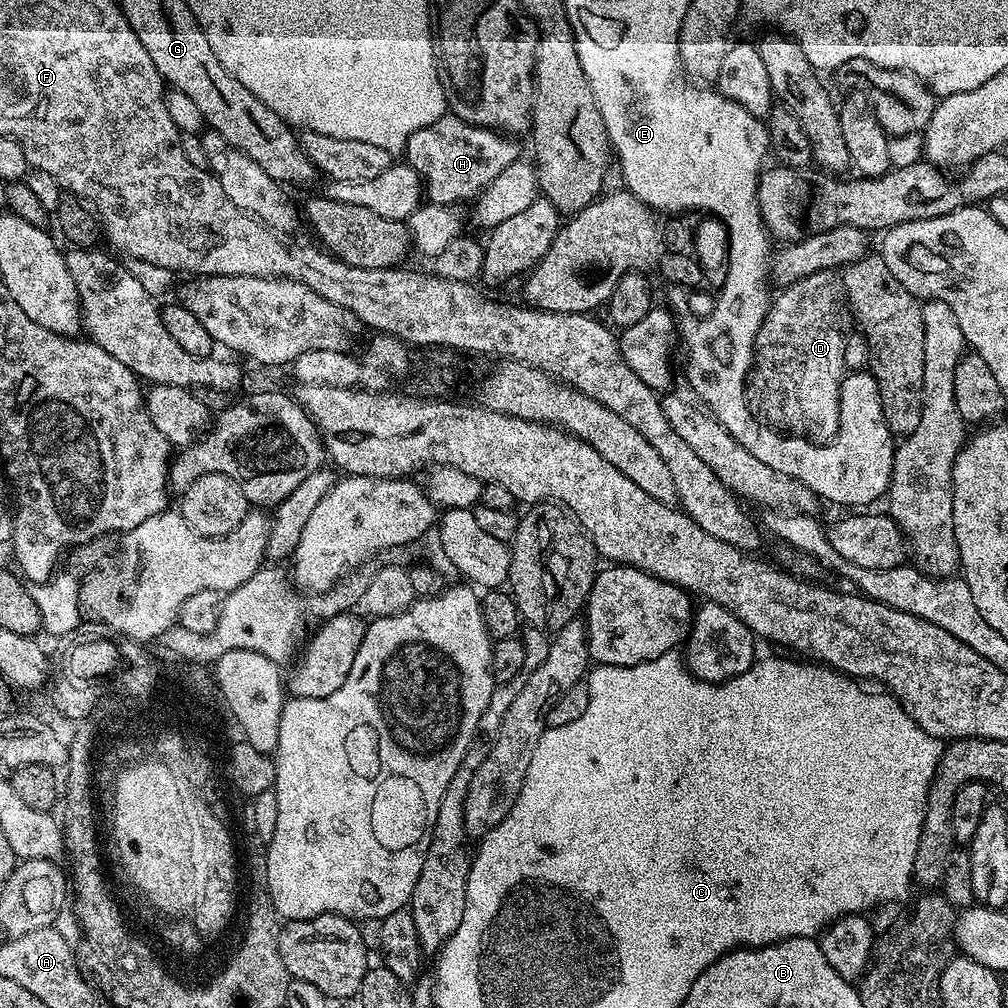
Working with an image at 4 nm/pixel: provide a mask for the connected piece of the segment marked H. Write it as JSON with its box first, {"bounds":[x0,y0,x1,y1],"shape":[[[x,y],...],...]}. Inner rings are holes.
{"bounds":[406,114,522,206],"shape":[[[446,114],[438,118],[430,126],[410,134],[406,149],[406,162],[420,175],[423,191],[427,199],[433,204],[450,204],[453,206],[463,205],[463,200],[475,201],[476,197],[484,191],[502,170],[506,170],[512,163],[521,159],[522,152],[515,144],[511,135],[497,132],[494,128],[479,128],[476,124],[466,122],[457,116]]]}

